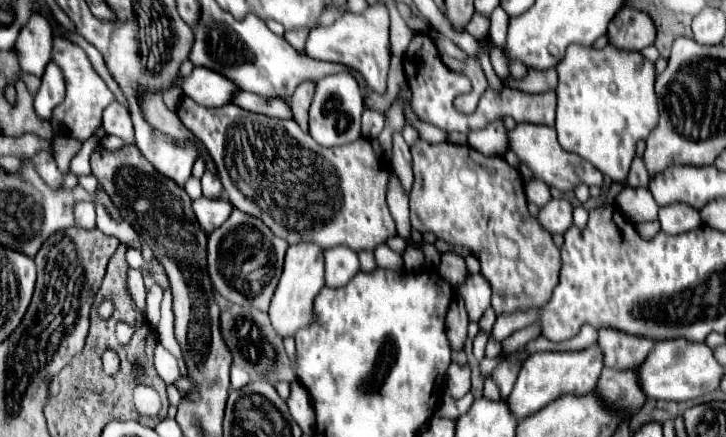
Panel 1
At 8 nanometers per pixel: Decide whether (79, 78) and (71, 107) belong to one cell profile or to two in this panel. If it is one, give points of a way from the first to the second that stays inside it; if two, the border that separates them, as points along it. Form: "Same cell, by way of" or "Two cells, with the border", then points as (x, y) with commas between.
Same cell, by way of (77, 95)

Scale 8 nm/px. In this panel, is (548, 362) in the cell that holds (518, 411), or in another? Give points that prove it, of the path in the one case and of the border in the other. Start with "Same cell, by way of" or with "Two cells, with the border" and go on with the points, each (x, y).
Same cell, by way of (546, 394)

